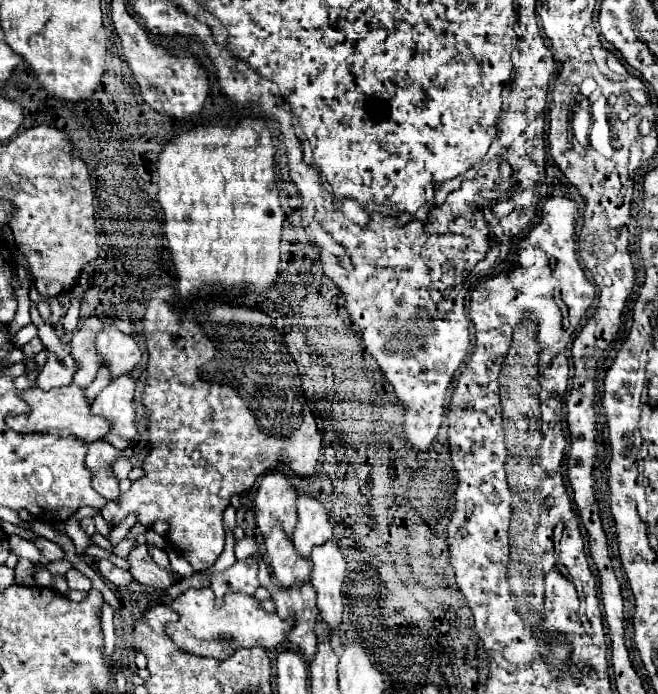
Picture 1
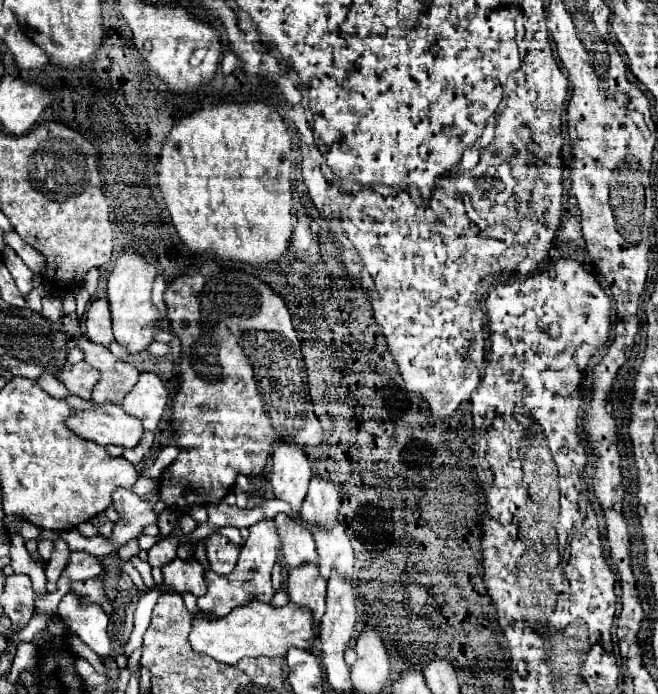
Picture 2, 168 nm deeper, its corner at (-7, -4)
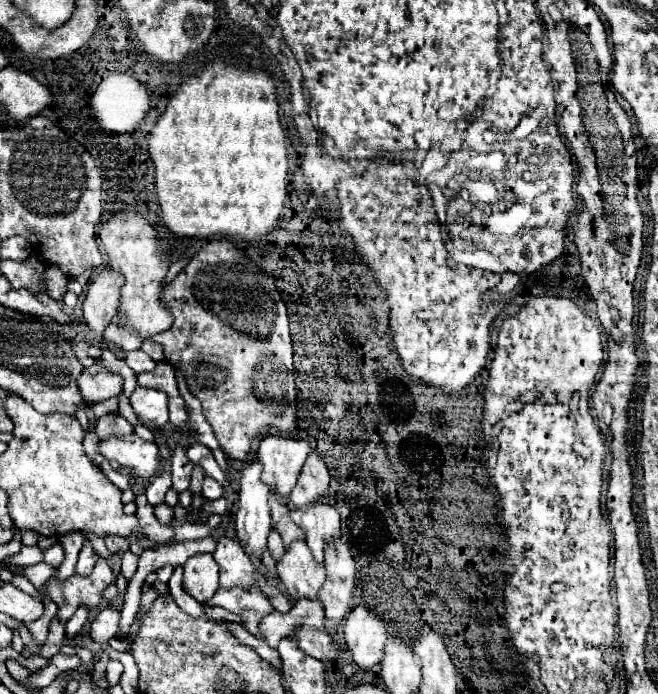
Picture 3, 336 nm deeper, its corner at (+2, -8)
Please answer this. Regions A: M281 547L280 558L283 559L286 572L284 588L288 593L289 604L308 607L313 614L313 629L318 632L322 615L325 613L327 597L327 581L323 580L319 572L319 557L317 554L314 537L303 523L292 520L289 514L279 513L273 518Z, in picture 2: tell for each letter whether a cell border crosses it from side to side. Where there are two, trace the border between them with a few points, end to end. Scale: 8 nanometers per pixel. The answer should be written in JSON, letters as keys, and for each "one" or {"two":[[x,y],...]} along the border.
{"A":{"two":[[316,563],[302,563],[288,571]]}}

